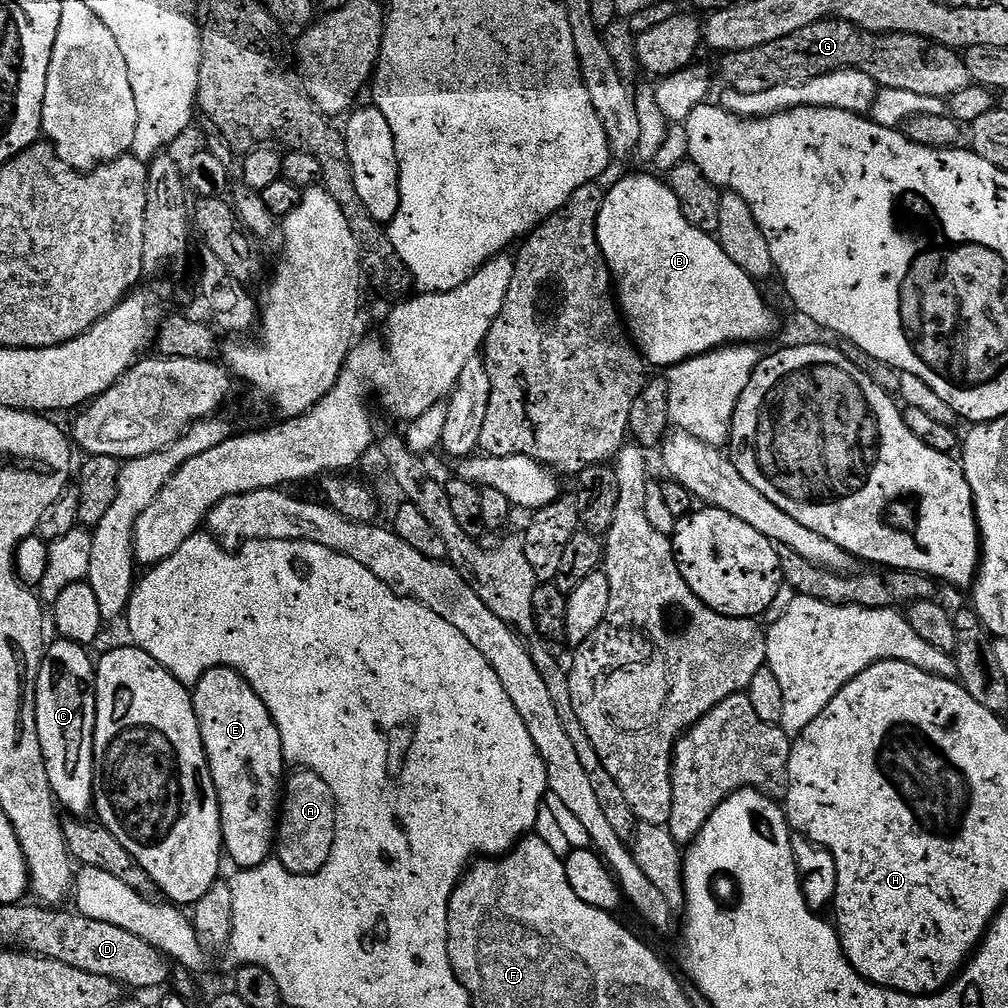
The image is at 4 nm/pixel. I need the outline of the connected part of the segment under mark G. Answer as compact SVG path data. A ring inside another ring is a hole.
M825 18L810 26L802 26L802 30L786 34L786 38L775 40L766 46L727 53L721 59L724 60L720 64L721 78L729 84L732 92L740 92L743 96L762 94L766 90L774 90L774 86L808 84L814 78L822 78L832 72L843 72L846 68L856 68L865 72L880 88L910 90L914 94L941 98L949 98L974 84L961 53L947 44L938 44L926 36L912 36L909 32L868 32L865 28L852 24L847 18L832 19Z

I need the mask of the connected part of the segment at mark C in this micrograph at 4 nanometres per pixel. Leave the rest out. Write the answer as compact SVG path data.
M56 638L44 649L40 658L40 673L36 679L36 733L42 746L46 774L50 778L52 794L59 807L76 818L87 817L94 808L92 783L94 770L94 730L96 729L96 664L88 657L89 649L72 640Z

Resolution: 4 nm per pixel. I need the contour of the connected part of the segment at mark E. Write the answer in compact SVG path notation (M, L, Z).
M212 668L191 689L194 714L208 755L208 769L220 803L220 825L224 839L223 851L237 865L237 869L257 868L273 855L276 843L276 826L282 807L282 781L285 779L286 761L282 738L270 710L254 694L250 682L229 668Z

